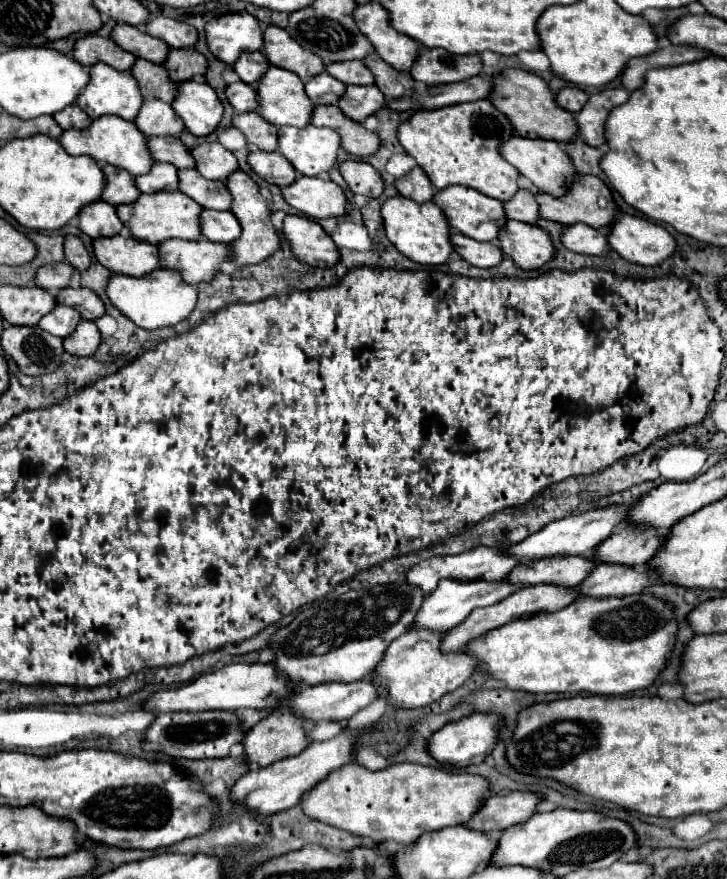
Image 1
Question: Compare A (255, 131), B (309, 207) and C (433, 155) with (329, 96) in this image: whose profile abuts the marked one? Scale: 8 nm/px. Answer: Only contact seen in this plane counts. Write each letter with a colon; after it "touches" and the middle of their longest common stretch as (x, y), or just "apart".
A: apart
B: apart
C: apart

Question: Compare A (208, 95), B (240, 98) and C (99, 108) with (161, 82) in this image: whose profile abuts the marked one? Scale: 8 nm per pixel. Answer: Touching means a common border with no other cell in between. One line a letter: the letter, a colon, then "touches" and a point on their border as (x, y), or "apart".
A: touches (175, 94)
B: apart
C: touches (136, 83)

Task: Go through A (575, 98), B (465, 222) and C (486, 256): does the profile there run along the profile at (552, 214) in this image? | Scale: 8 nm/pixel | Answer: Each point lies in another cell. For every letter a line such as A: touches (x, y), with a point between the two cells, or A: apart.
A: apart
B: apart
C: apart

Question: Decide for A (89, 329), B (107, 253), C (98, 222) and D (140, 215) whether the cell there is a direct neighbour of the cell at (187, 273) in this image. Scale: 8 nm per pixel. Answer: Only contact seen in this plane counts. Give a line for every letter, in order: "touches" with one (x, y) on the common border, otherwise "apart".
A: apart
B: touches (158, 256)
C: apart
D: touches (166, 240)

